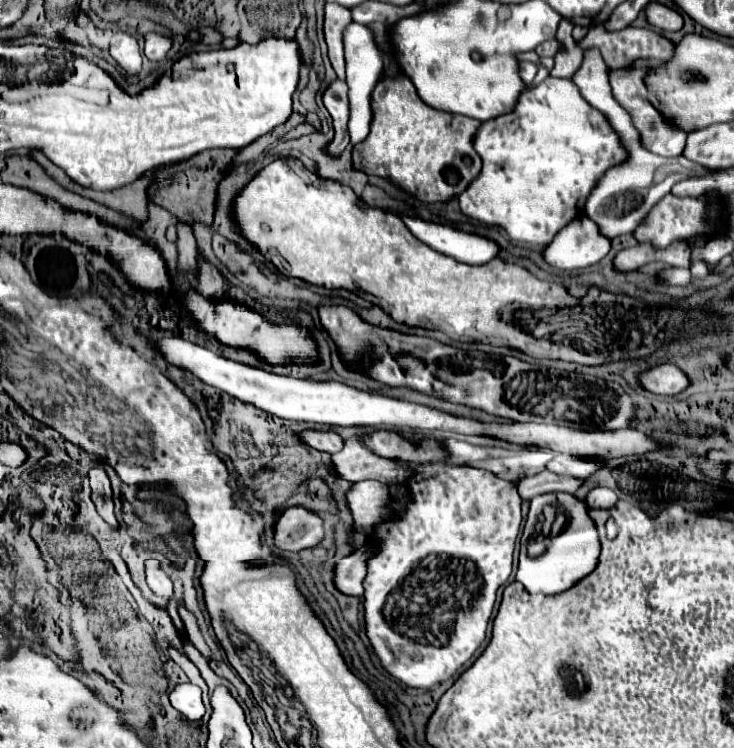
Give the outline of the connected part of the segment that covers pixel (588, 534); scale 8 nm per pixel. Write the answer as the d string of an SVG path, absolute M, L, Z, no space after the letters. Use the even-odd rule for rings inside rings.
M568 493L538 495L530 501L528 519L520 537L520 563L516 573L516 579L530 593L562 593L594 571L598 565L600 541L586 509L584 501Z

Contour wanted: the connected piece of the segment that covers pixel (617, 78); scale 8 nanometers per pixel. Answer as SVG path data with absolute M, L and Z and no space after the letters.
M626 65L622 69L610 69L608 75L610 75L610 85L612 85L612 95L632 117L632 123L640 133L640 141L642 141L644 149L648 149L650 153L668 155L668 157L682 155L682 149L684 149L684 143L686 143L686 133L682 129L678 129L678 125L666 121L666 117L662 117L658 107L648 99L646 85L644 85L646 73L650 73L650 67Z

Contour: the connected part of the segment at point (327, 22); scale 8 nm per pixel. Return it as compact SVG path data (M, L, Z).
M330 3L326 5L324 15L324 39L328 45L328 59L340 79L346 79L344 75L344 49L342 49L342 29L350 23L350 11L342 5Z

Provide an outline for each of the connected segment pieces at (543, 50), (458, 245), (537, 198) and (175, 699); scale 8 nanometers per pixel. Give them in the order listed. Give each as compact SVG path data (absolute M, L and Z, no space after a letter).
M550 39L550 41L538 45L536 53L538 53L540 57L554 57L554 55L558 53L558 47L560 47L560 43L558 43L556 39Z
M404 217L404 223L420 241L424 241L432 249L448 257L454 257L460 263L482 265L498 255L498 245L480 235L456 231L448 225L428 223L428 221L410 219L410 217Z
M548 77L548 79L544 79L538 87L526 91L524 95L520 95L514 111L510 111L510 113L506 113L506 115L502 115L502 117L494 117L494 119L490 119L490 121L484 121L484 123L480 125L478 133L474 135L474 151L482 157L482 171L480 171L478 177L466 187L466 191L458 197L460 213L466 215L466 217L470 217L470 219L474 219L474 221L478 221L478 223L482 223L482 225L492 225L492 227L504 229L504 233L508 235L508 239L510 239L514 245L532 247L532 249L536 249L536 247L546 247L562 227L566 227L572 219L576 219L576 217L582 213L582 205L586 203L586 197L588 197L590 189L592 189L592 187L596 185L596 181L604 175L604 171L606 171L608 167L614 167L614 165L618 165L620 161L626 159L626 151L624 151L618 135L616 135L616 133L612 131L612 127L608 125L606 117L604 117L600 111L596 111L594 107L590 107L590 105L582 99L582 95L580 95L578 87L572 83L572 79L558 79L558 77Z
M182 683L182 685L176 685L174 691L170 693L170 703L190 721L198 721L198 719L202 719L202 715L206 711L200 695L202 695L202 691L198 685Z

